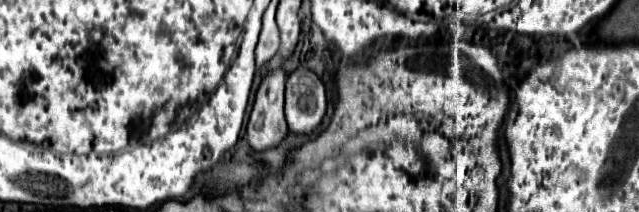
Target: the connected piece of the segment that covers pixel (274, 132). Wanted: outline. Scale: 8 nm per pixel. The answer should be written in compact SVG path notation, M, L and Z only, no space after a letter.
M271 70L259 90L247 124L247 138L253 150L265 150L283 140L287 134L287 122L283 114L283 92L285 92L285 70Z

